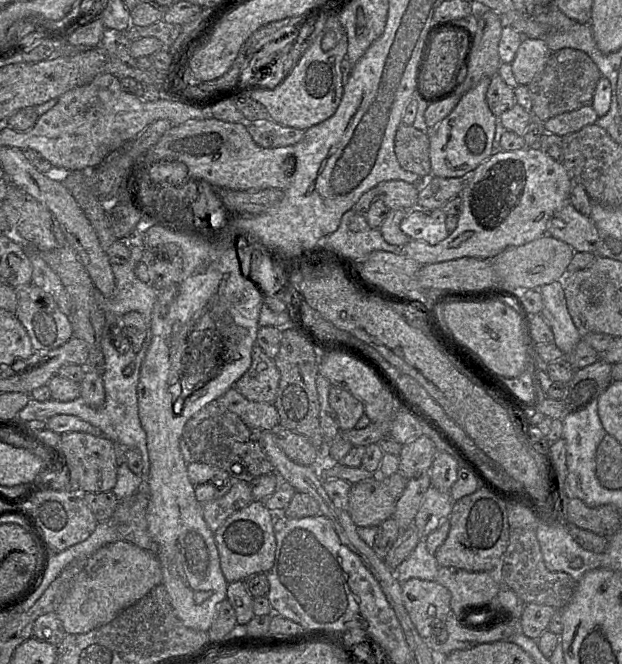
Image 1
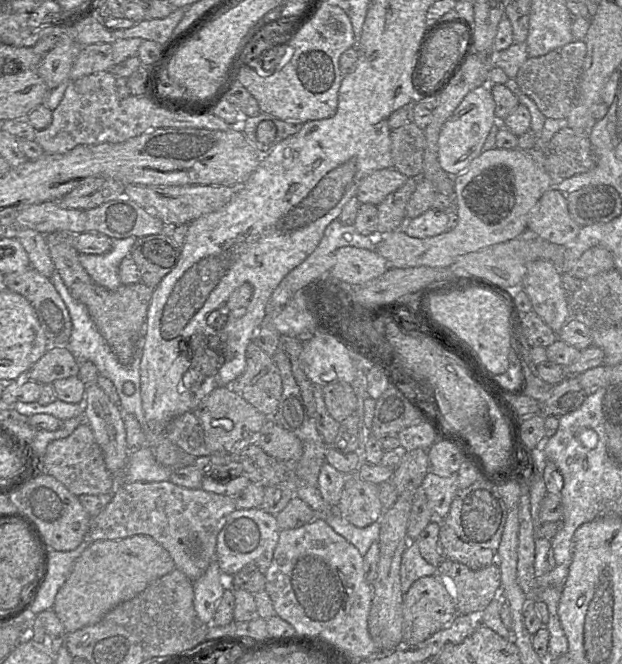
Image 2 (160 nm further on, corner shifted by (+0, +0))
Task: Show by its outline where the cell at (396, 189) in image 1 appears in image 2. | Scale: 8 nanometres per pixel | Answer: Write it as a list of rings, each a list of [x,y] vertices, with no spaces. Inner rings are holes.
[[[393,167],[377,170],[361,181],[356,197],[360,204],[369,203],[377,206],[406,180],[407,177]]]

